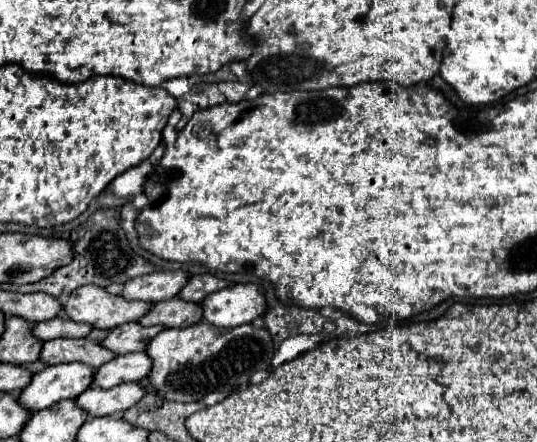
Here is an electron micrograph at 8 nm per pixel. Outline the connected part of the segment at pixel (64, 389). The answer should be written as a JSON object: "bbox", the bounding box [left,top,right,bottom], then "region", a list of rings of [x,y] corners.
{"bbox":[19,362,95,412],"region":[[[83,362],[47,366],[43,372],[33,376],[31,384],[21,392],[19,402],[31,412],[55,406],[61,400],[77,398],[85,392],[91,386],[93,376],[95,368]]]}

